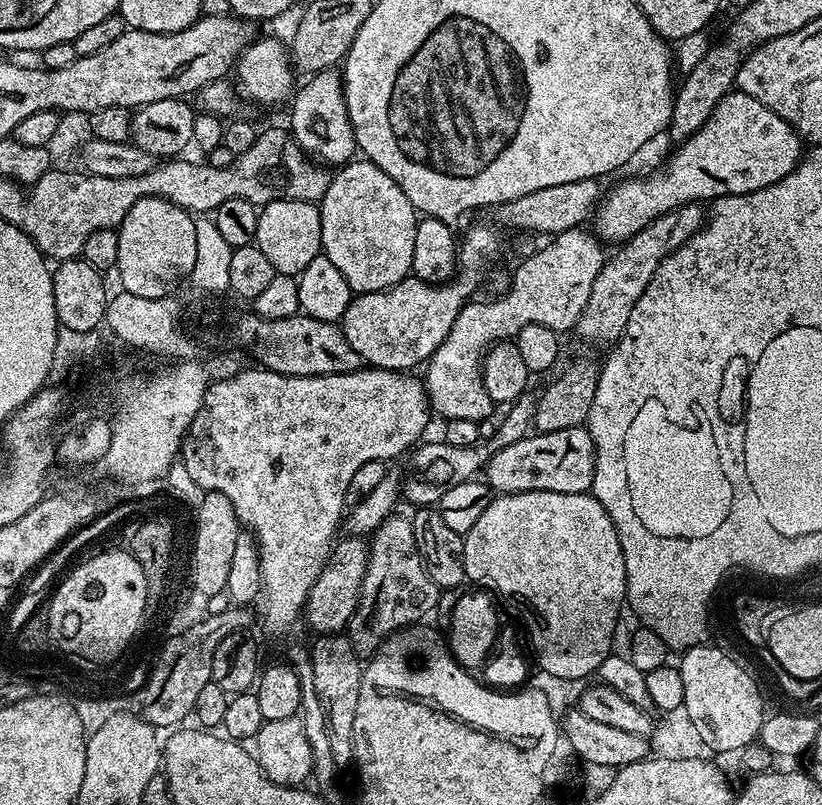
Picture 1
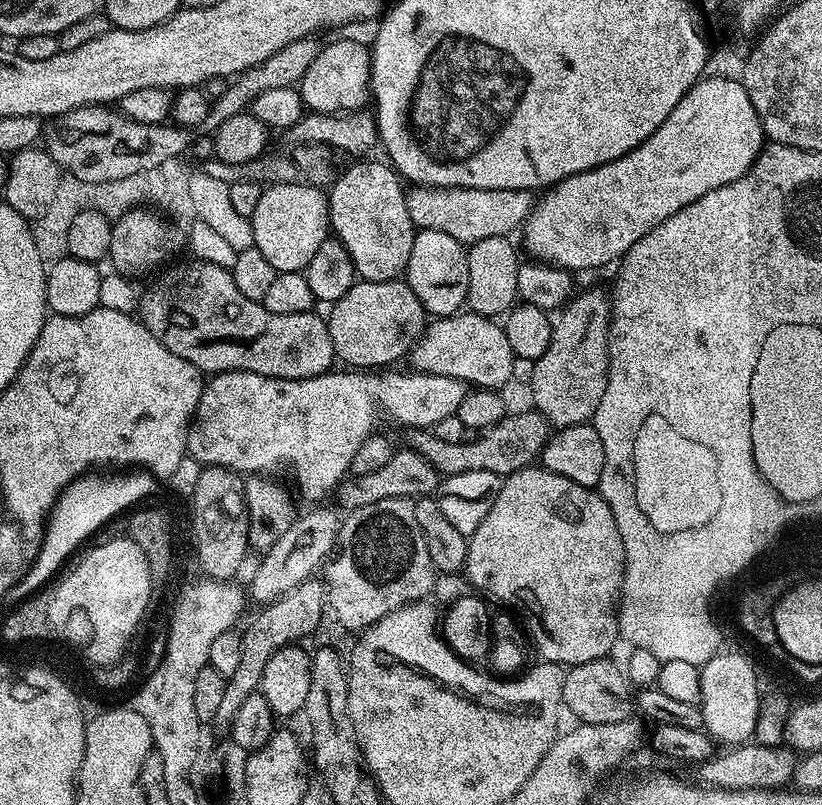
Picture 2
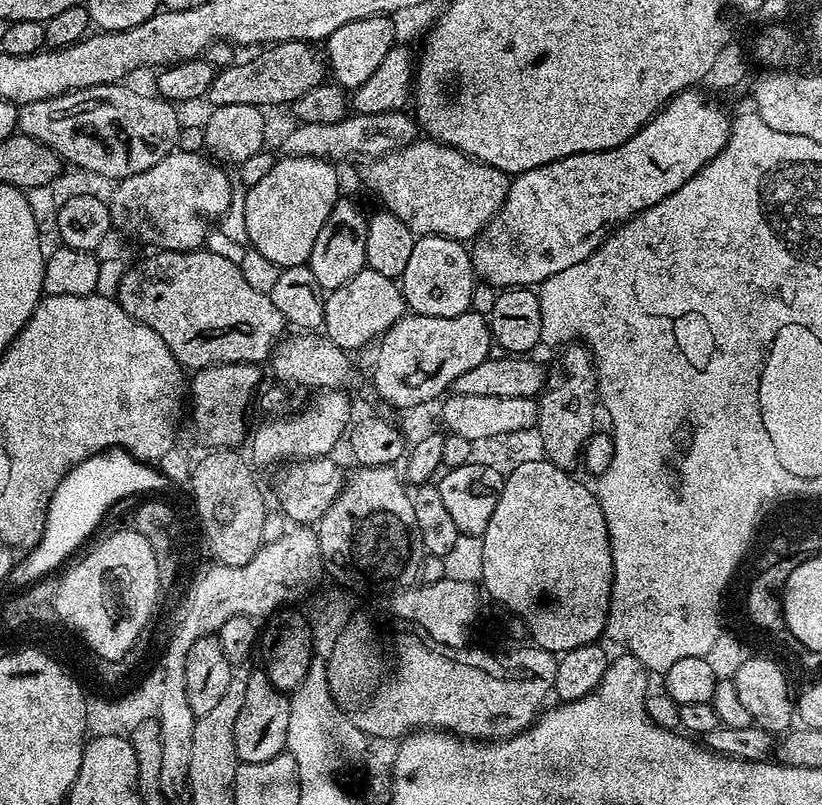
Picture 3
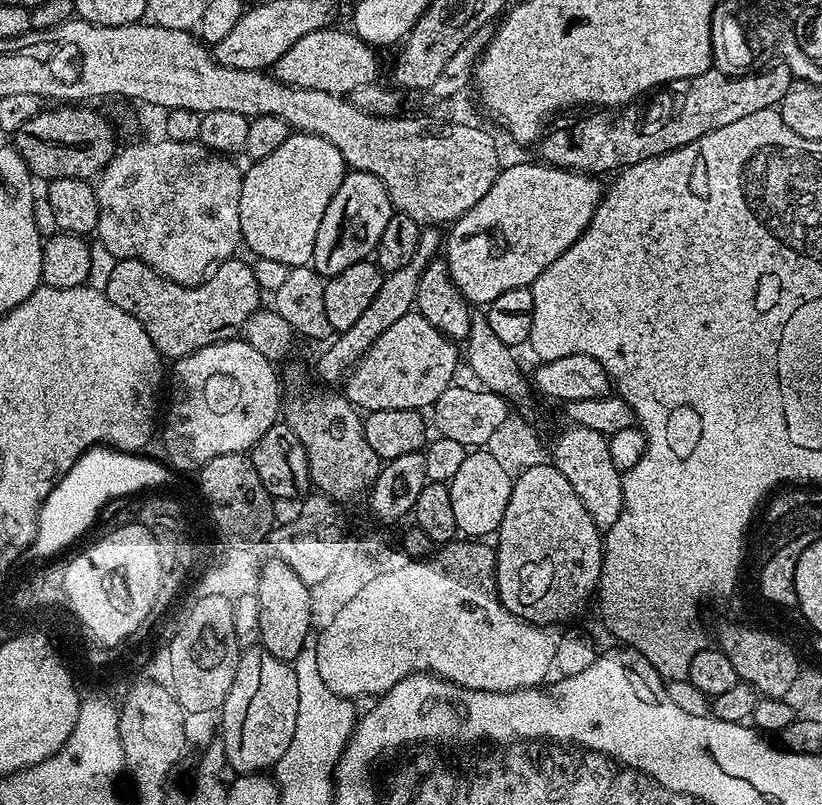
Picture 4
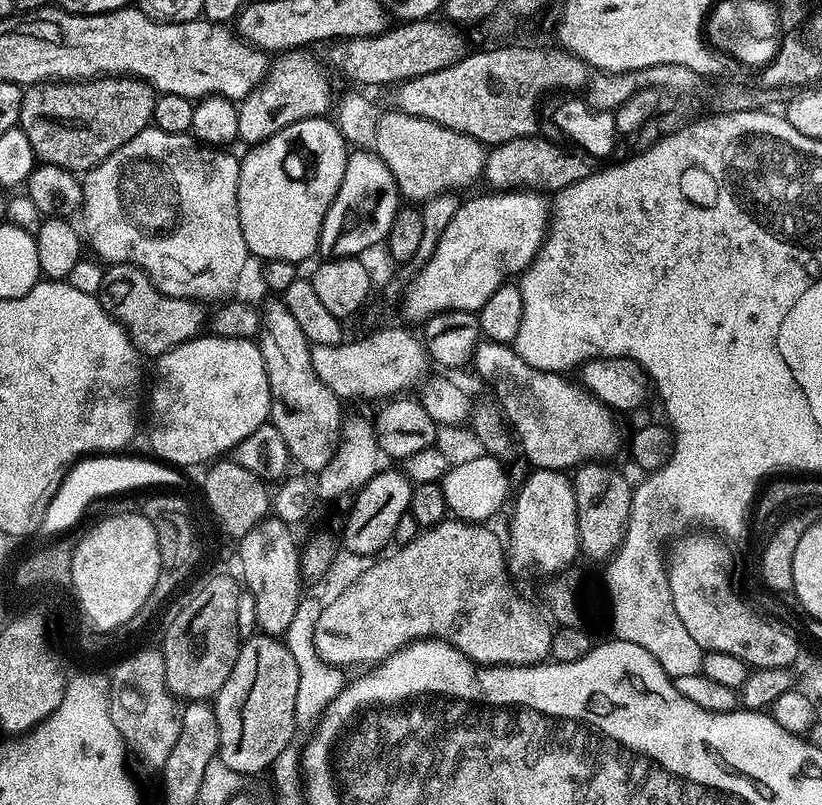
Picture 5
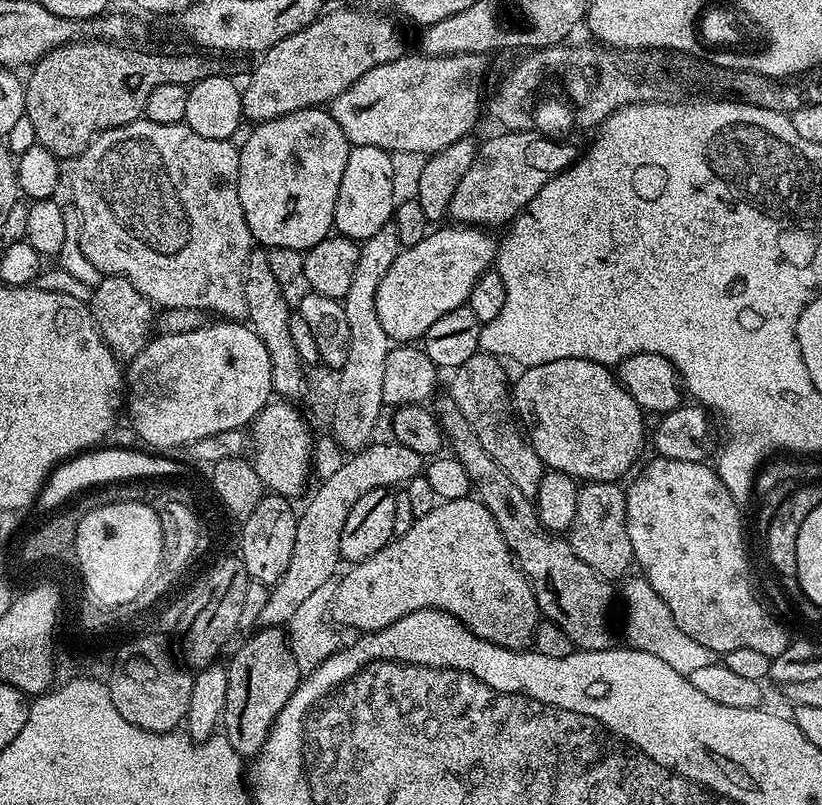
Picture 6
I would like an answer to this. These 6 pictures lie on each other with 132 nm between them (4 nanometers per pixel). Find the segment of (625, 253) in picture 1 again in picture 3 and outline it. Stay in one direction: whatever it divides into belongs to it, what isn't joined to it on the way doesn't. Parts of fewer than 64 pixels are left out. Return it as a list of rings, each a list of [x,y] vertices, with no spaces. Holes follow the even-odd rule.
[[[573,342],[567,345],[563,352],[564,357],[561,358],[560,364],[564,367],[564,377],[553,388],[551,385],[538,400],[538,433],[540,432],[540,444],[544,447],[543,455],[559,468],[572,470],[575,469],[575,464],[577,467],[581,463],[584,444],[597,427],[598,385],[596,365],[591,352],[583,343]]]

